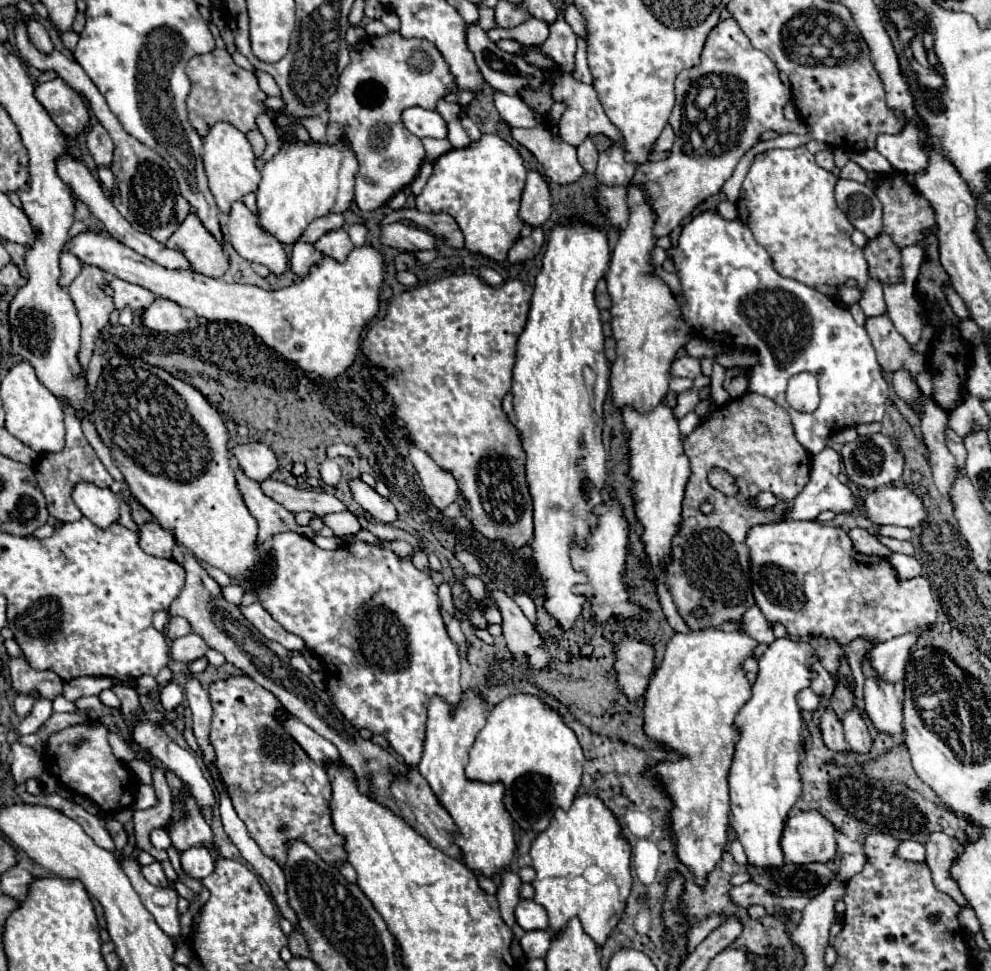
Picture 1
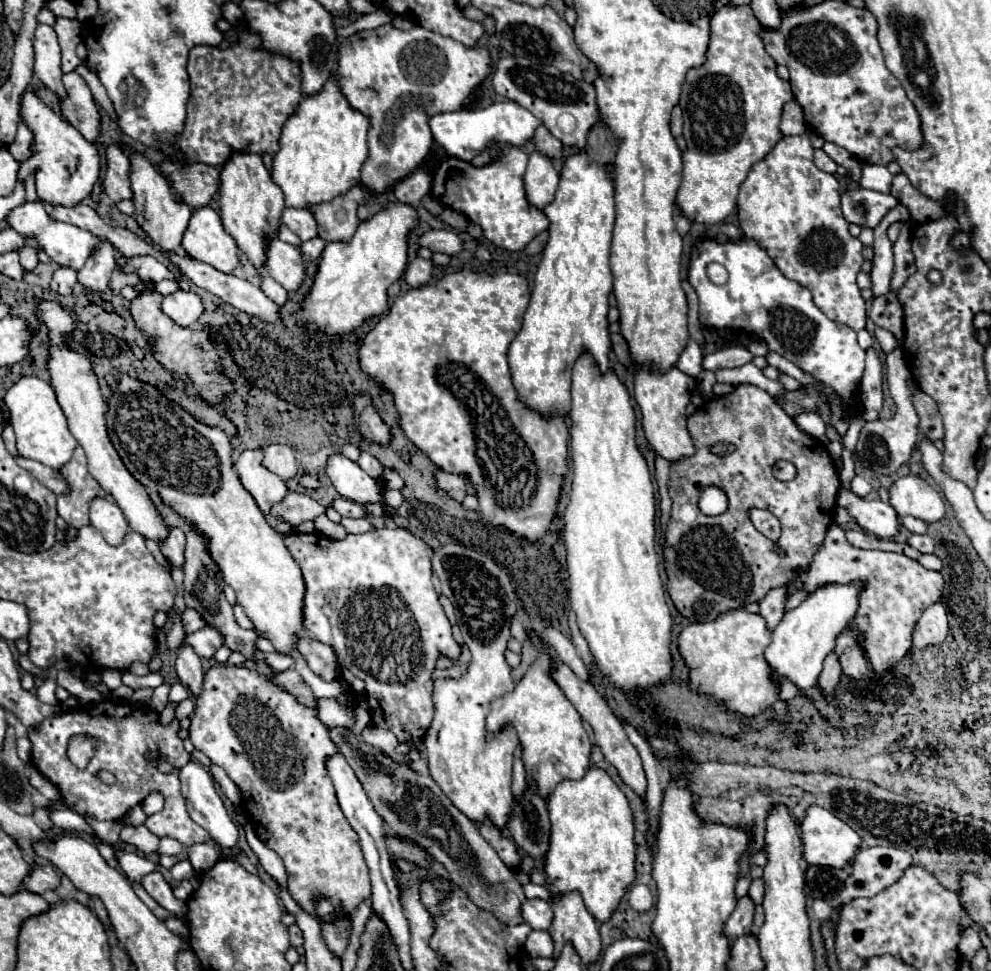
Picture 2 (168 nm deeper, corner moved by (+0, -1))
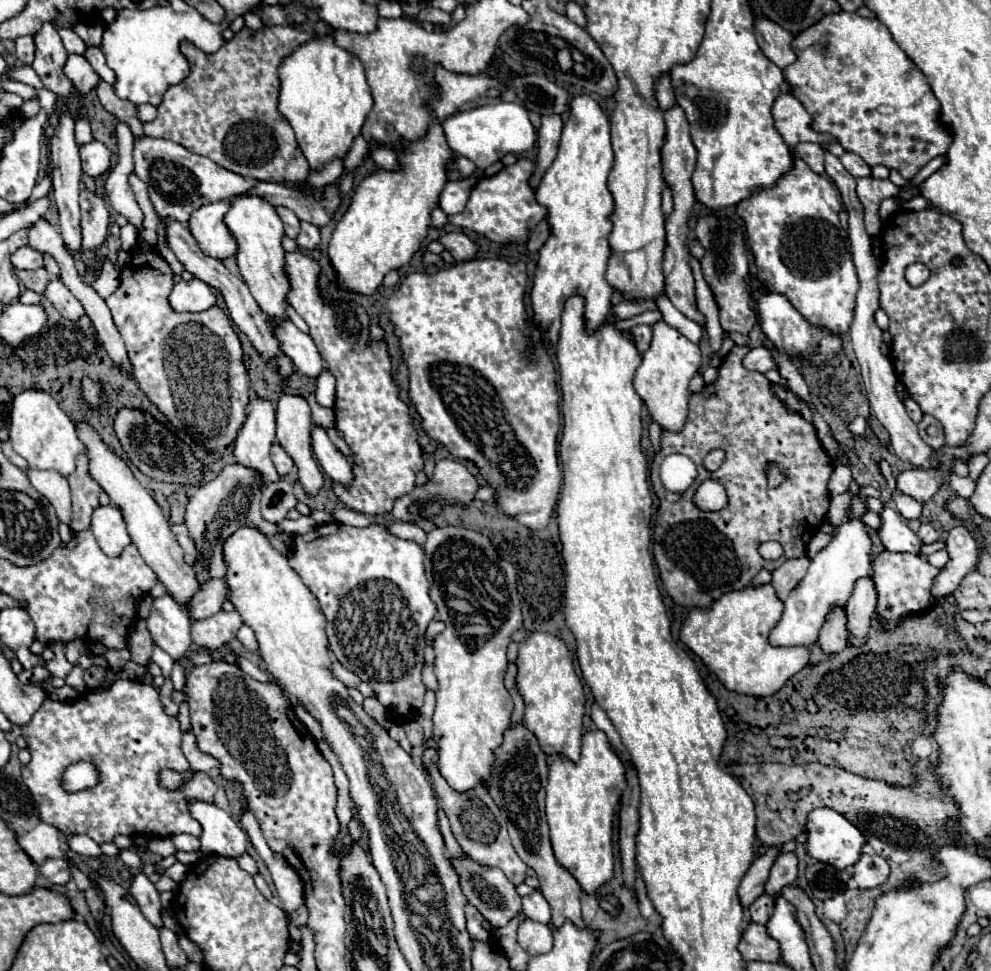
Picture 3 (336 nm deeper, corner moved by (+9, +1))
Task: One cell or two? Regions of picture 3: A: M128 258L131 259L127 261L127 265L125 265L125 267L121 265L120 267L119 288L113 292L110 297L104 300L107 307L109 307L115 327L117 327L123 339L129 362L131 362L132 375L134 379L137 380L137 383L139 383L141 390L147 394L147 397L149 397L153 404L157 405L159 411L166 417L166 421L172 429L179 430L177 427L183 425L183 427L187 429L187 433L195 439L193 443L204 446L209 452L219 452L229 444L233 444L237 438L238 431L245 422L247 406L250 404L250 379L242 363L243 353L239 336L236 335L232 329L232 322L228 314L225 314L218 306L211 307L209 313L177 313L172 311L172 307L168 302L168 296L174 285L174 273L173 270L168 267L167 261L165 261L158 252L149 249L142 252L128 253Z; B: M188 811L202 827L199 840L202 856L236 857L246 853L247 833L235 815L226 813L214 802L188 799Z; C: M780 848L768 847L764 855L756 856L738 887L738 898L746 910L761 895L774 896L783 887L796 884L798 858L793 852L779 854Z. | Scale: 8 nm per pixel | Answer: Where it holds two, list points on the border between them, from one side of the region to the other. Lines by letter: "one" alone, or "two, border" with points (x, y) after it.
A: one
B: one
C: two, border (778, 853), (772, 861), (768, 877), (764, 882), (764, 893)

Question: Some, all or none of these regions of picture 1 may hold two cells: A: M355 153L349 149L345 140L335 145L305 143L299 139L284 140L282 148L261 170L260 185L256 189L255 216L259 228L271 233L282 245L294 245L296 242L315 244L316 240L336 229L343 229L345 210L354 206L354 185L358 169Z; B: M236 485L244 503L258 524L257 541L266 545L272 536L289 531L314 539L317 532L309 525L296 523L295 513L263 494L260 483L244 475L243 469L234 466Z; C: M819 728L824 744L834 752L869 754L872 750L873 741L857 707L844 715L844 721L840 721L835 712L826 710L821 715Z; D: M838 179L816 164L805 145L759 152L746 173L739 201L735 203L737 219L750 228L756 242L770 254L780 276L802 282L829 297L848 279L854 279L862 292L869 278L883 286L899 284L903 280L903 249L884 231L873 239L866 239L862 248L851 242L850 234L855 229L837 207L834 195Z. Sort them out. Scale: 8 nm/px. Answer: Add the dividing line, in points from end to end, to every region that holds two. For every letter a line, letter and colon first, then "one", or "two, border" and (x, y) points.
A: two, border (342, 213), (334, 212), (317, 217), (301, 233), (301, 240)
B: one
C: two, border (841, 721), (843, 738), (850, 751)
D: two, border (861, 248), (866, 263), (869, 277)

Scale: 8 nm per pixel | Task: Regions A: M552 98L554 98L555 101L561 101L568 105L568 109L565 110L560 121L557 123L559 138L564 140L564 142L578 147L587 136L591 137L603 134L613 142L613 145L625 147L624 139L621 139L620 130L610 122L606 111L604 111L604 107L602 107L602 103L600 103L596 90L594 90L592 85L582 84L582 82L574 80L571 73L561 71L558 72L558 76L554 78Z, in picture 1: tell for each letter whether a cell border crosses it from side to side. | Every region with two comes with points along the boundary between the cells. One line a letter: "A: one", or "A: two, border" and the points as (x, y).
A: one

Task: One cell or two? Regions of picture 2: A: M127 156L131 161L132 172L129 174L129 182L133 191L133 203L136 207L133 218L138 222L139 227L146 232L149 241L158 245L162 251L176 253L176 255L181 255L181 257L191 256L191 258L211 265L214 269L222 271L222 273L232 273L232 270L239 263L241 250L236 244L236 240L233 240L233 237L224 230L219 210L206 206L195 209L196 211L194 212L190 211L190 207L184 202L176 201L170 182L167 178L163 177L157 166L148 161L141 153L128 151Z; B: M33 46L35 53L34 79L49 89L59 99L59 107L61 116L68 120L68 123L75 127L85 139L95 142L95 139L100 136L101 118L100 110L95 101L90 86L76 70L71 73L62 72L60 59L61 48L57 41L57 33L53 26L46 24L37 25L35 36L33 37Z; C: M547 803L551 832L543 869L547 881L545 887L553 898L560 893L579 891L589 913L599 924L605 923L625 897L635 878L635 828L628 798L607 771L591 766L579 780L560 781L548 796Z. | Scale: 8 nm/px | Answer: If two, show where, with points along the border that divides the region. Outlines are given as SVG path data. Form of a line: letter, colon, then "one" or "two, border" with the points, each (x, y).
A: two, border (192, 212), (181, 241), (181, 245), (188, 256)
B: two, border (64, 75), (62, 81), (66, 97), (59, 102)
C: one

